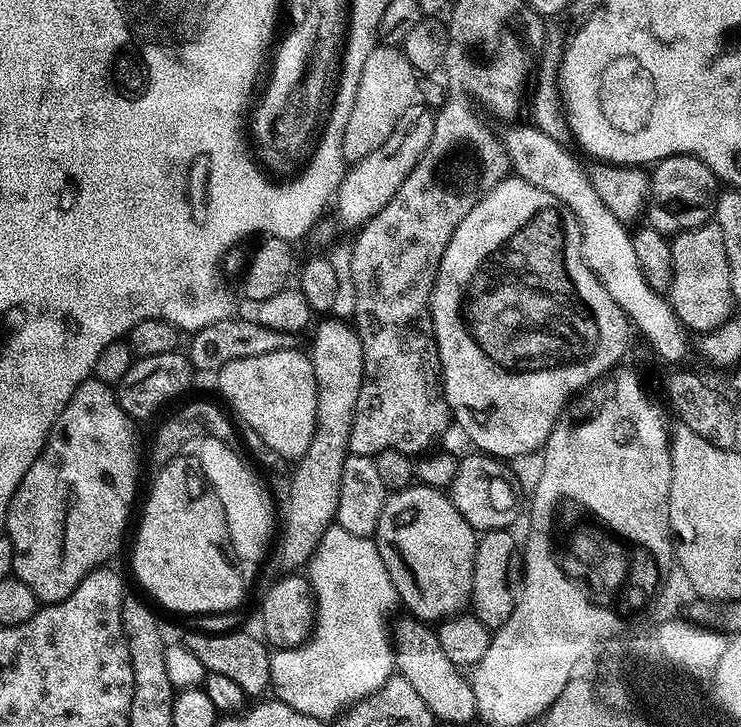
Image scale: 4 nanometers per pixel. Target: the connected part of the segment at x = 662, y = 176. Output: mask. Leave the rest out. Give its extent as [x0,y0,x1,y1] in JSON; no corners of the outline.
[647,156,718,238]

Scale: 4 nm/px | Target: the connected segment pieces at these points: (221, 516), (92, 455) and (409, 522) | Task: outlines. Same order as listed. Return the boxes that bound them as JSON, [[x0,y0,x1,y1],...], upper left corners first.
[[132,454,244,612],[6,378,140,605],[374,483,478,622]]

